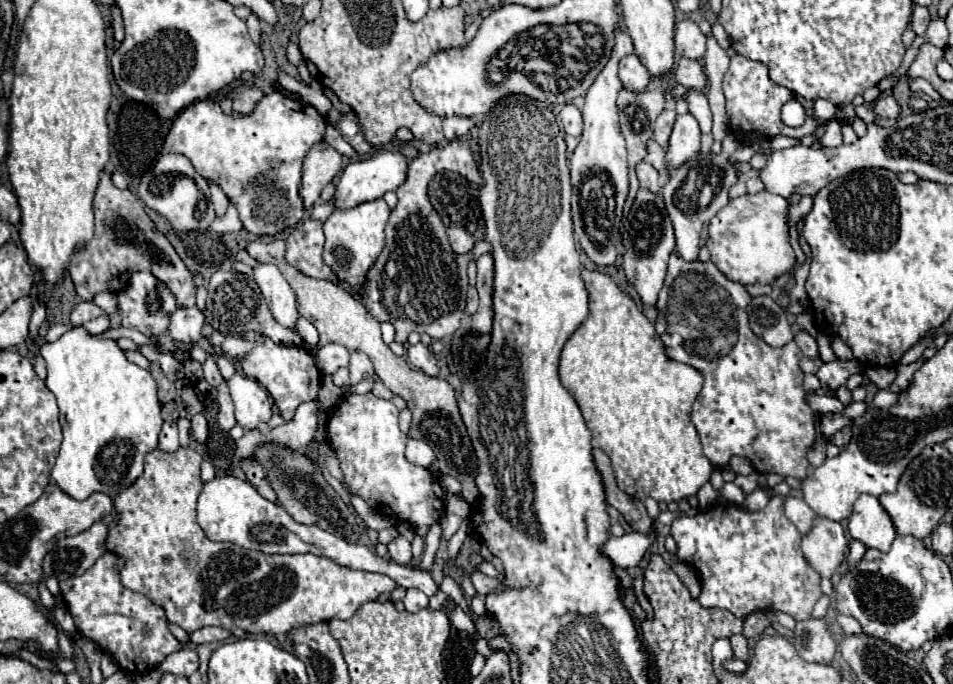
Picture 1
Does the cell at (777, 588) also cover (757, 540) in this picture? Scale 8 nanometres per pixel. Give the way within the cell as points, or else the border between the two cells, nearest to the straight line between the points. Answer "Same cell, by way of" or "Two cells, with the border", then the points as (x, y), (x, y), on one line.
Same cell, by way of (776, 582), (759, 568), (759, 551)

